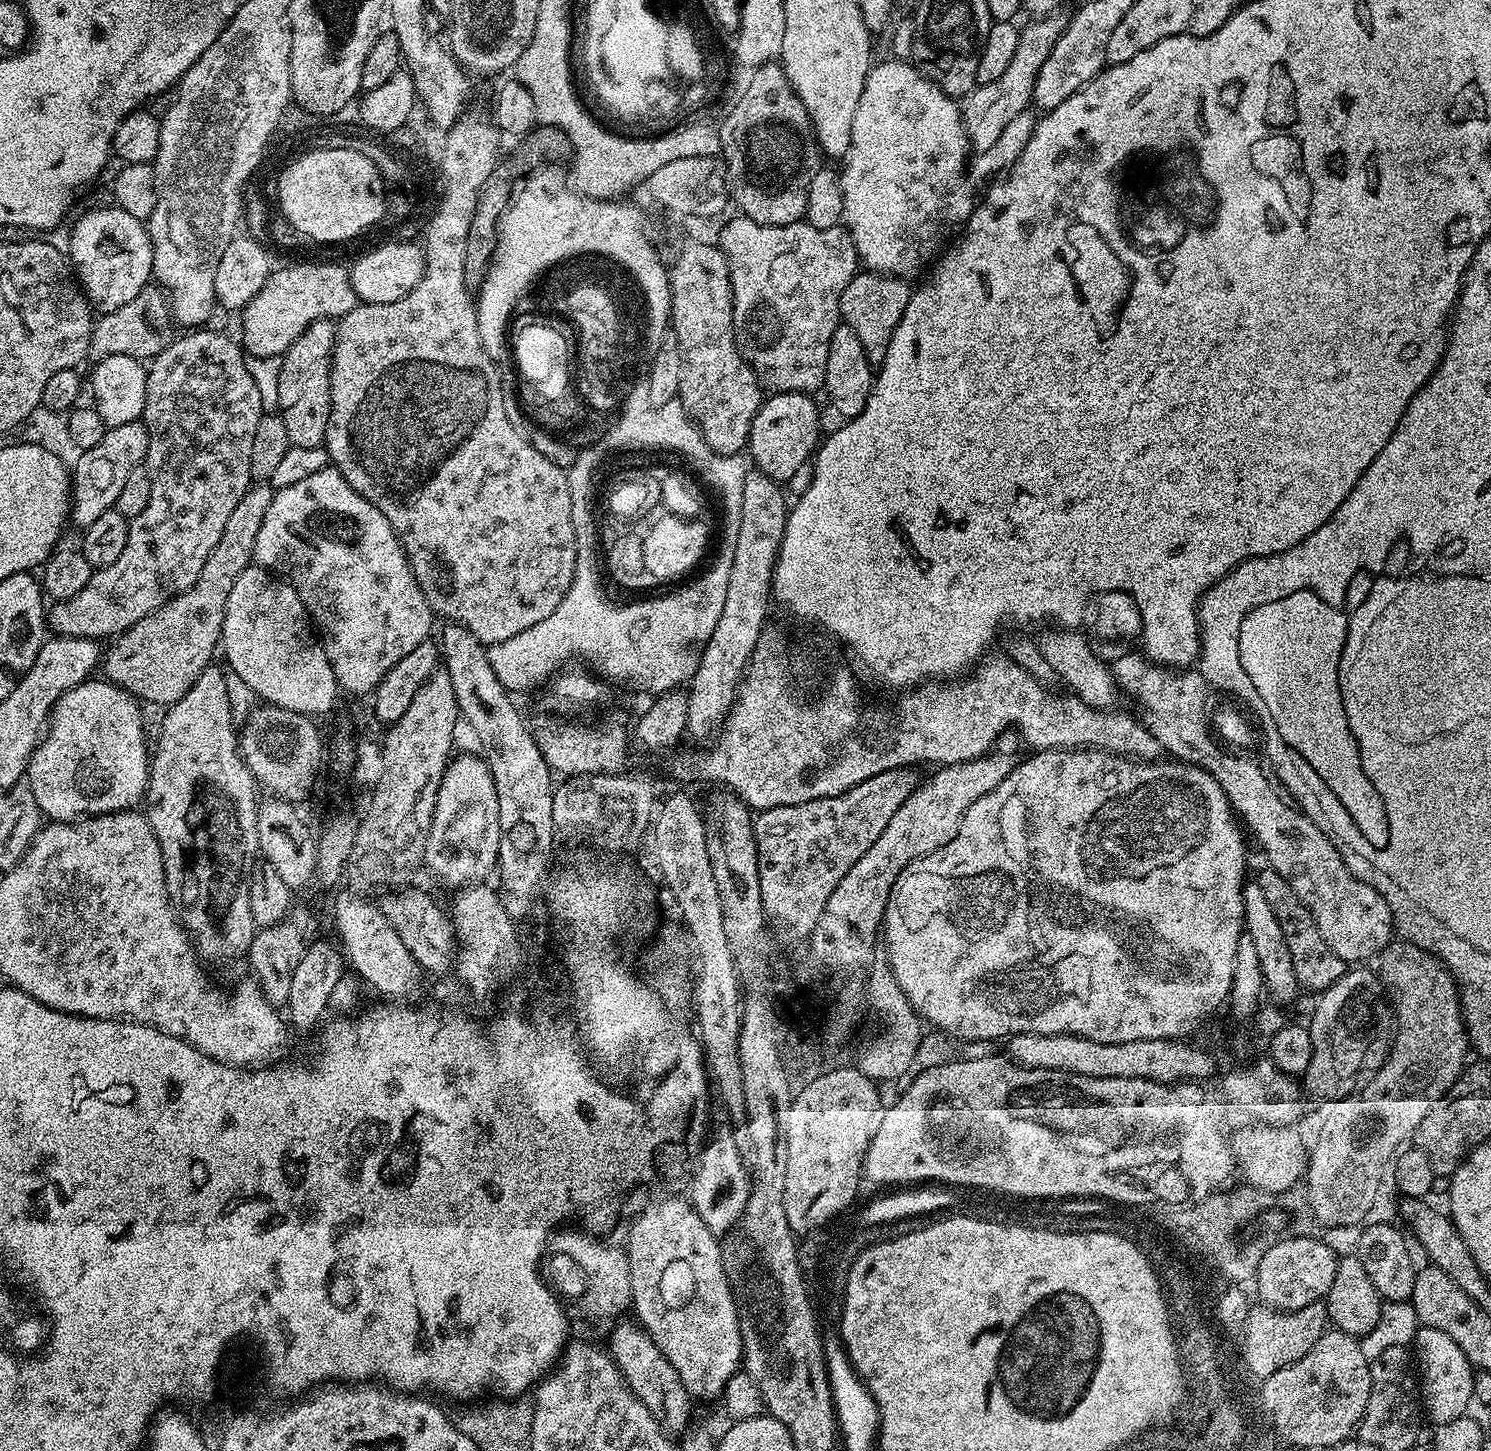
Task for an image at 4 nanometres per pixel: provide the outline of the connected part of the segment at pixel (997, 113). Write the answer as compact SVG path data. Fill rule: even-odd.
M1044 14L1041 20L1032 20L1028 25L1020 28L1018 38L1018 50L1014 50L1014 58L1010 66L1002 73L998 82L986 82L972 89L967 97L967 104L963 107L965 124L969 130L970 144L977 153L982 154L998 142L998 137L1018 114L1029 111L1033 103L1032 95L1034 86L1038 84L1038 72L1042 70L1042 64L1046 58L1050 58L1050 50L1054 50L1054 42L1064 33L1065 17L1052 16L1056 14Z

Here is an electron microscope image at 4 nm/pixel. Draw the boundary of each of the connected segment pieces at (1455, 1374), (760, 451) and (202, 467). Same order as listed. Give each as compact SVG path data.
M1420 1326L1414 1341L1414 1368L1418 1373L1418 1391L1423 1411L1432 1419L1433 1425L1445 1424L1469 1411L1468 1403L1473 1403L1472 1377L1474 1369L1469 1364L1466 1354L1442 1330Z
M778 392L769 397L754 414L748 431L746 452L748 456L752 455L751 463L756 463L753 464L755 471L787 482L804 463L807 465L813 459L821 443L820 408L806 392Z
M192 330L187 334L173 339L163 348L159 354L151 361L147 369L148 381L146 382L146 406L142 423L148 427L148 458L146 467L150 474L150 506L142 510L128 525L128 537L126 538L126 550L122 550L122 555L110 562L105 568L95 569L89 582L72 598L55 601L47 609L46 624L49 629L52 628L57 637L69 636L70 638L82 638L83 640L103 641L103 636L115 638L120 633L132 628L134 622L146 618L154 610L161 608L168 600L172 600L178 594L190 590L198 582L198 574L202 574L202 566L206 566L206 558L218 546L222 538L222 530L226 527L226 521L230 519L230 510L238 506L242 494L246 494L250 485L253 483L250 474L250 449L254 447L254 430L258 430L258 422L261 416L265 415L264 407L258 394L258 386L254 386L254 378L248 369L248 361L241 345L235 339L231 340L228 336L223 336L220 332L204 332L208 330Z

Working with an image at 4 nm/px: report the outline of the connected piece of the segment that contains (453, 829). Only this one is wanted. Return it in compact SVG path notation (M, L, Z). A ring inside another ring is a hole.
M453 755L435 788L436 805L430 809L432 828L440 828L440 832L444 832L444 836L456 844L456 848L498 854L501 833L499 796L489 761L484 756Z

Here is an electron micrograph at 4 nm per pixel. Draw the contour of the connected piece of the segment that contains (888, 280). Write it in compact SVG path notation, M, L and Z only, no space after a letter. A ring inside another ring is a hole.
M867 270L857 271L846 290L842 290L840 319L850 326L850 330L854 330L854 334L858 334L862 350L866 350L866 358L873 366L880 365L886 358L890 350L890 338L894 338L894 330L898 330L898 322L902 322L902 314L912 294L909 281Z

